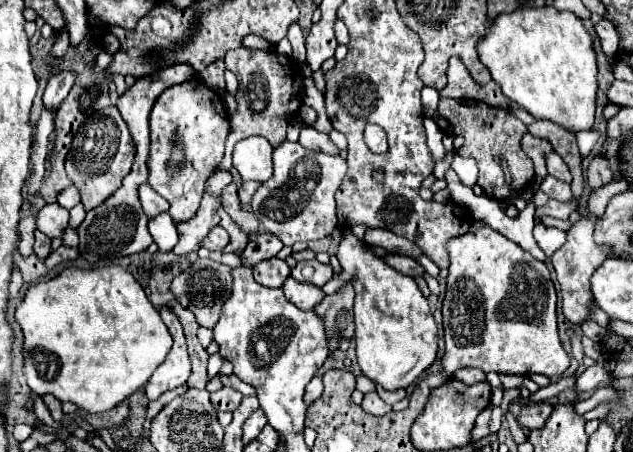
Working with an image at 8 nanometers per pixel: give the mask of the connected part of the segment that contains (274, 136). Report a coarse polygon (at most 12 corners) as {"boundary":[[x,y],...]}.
{"boundary":[[241,46],[225,54],[237,76],[225,158],[263,136],[277,148],[301,108],[299,62]]}

